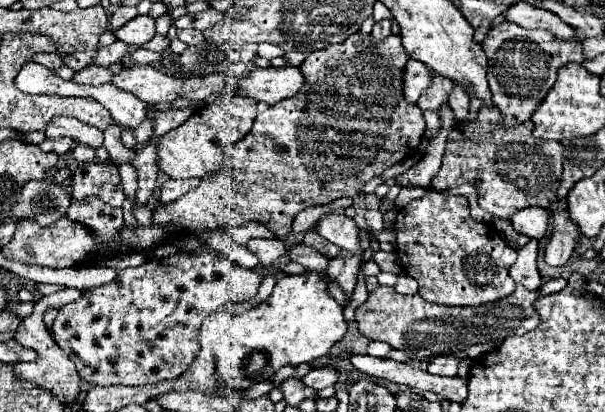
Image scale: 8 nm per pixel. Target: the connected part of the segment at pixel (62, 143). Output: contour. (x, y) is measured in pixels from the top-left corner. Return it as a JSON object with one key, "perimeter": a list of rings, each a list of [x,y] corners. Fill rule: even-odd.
{"perimeter":[[[55,138],[55,140],[43,140],[39,144],[39,148],[43,152],[55,152],[55,154],[67,154],[71,148],[75,146],[75,142],[71,138]]]}

